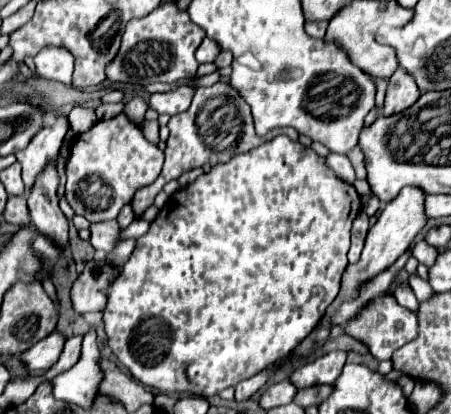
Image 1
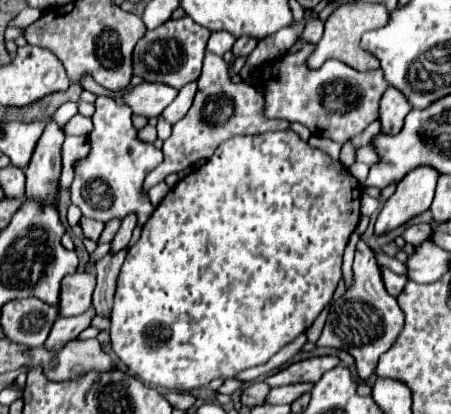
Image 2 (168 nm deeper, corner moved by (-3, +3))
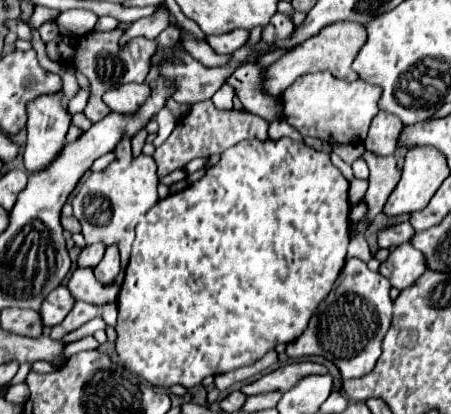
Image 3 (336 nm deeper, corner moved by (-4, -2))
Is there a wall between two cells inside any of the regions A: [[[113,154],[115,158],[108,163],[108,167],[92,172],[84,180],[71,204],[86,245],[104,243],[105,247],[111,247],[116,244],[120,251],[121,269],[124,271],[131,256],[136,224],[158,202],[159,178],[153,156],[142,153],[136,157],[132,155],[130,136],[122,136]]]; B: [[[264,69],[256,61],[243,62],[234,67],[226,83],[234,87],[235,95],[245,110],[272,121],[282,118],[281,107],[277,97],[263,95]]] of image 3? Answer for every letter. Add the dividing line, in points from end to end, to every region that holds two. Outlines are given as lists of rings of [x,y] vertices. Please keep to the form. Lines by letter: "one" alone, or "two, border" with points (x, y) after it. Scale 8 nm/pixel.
A: one
B: one

